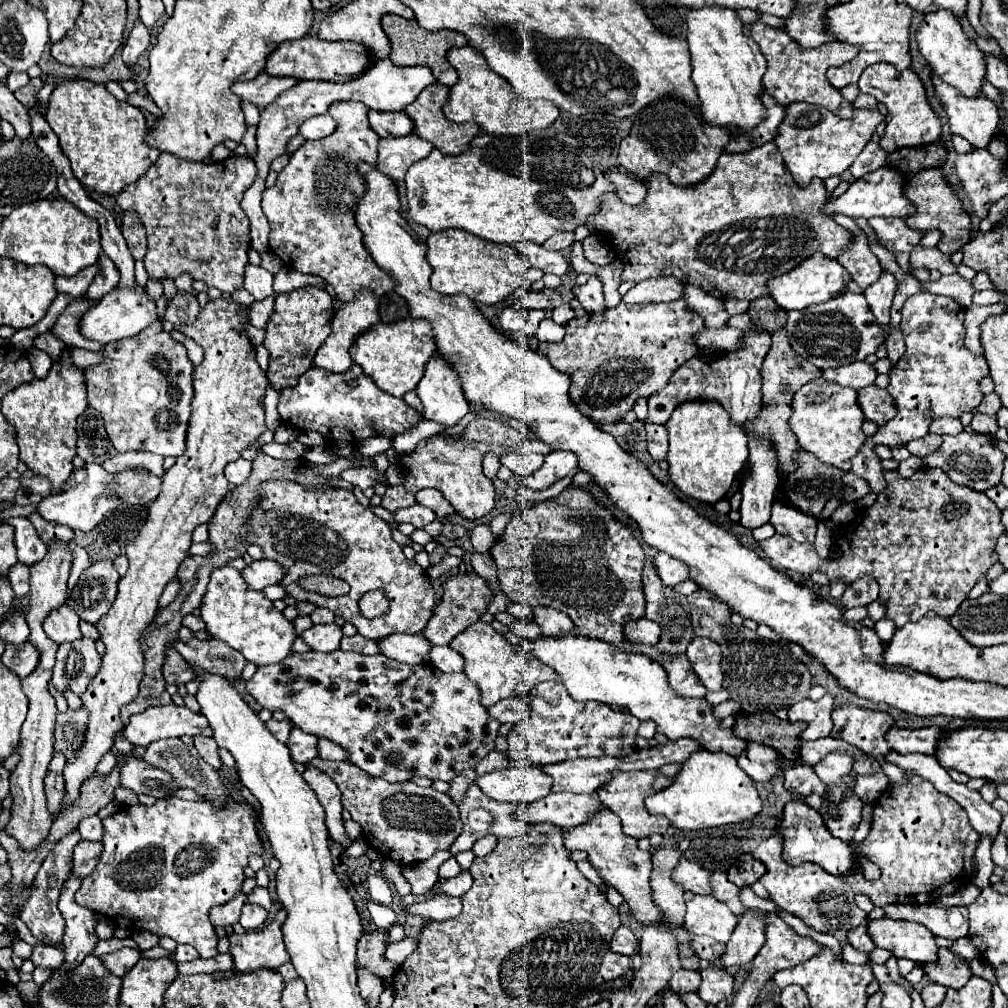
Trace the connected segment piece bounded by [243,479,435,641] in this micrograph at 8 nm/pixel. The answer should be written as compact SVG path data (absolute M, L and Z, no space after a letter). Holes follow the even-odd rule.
M275 479L259 485L261 497L259 497L259 509L251 513L251 519L247 519L247 533L243 535L243 541L247 545L259 545L267 559L287 567L287 575L279 581L279 585L287 591L287 595L295 597L297 601L309 601L317 607L327 607L335 615L341 615L347 623L355 625L357 631L363 637L369 637L373 641L379 641L385 635L391 633L421 633L429 617L433 615L433 587L427 577L427 571L423 571L415 561L407 559L403 555L403 549L393 541L391 537L391 525L377 517L369 507L363 507L353 491L347 489L333 489L333 487L315 487L311 491L309 487L299 487L299 483L291 483L285 479ZM299 575L335 575L351 585L351 591L341 597L325 597L317 593L305 593L299 589L297 579ZM371 589L383 589L391 601L389 613L381 615L379 619L365 619L359 609L357 601L363 593Z

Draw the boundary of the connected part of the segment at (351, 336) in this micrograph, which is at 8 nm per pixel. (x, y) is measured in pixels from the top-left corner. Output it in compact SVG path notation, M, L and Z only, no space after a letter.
M361 291L357 295L355 301L345 303L339 311L335 311L333 321L331 321L331 335L325 339L325 343L317 349L317 355L313 359L313 367L323 369L327 373L347 373L353 367L353 359L349 355L351 343L355 343L355 339L367 331L369 327L373 327L375 323L379 323L379 313L377 313L377 297L371 291Z

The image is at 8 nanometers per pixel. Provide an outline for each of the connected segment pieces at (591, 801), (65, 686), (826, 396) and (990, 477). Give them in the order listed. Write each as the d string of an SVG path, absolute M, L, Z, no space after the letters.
M549 793L547 797L521 807L517 815L527 815L529 823L553 823L561 829L571 829L585 823L603 805L597 795Z
M81 637L75 643L63 643L57 649L51 685L59 693L71 691L81 695L101 667L101 655L95 651L95 641Z
M813 379L811 383L803 385L791 403L791 431L797 437L797 443L803 451L813 453L823 463L829 463L837 469L849 471L851 457L857 455L859 447L865 441L861 425L865 421L863 411L857 405L857 391L847 389L825 379Z
M959 433L959 435L943 435L943 443L929 455L921 457L925 467L939 467L943 469L955 483L961 483L973 491L985 491L989 487L995 487L1001 481L1001 471L1003 471L1003 461L1007 457L995 449L993 439L987 435L969 435L969 433Z

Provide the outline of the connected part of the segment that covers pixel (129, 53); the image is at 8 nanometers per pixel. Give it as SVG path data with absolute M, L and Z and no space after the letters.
M137 21L137 25L135 25L133 31L129 33L129 39L127 39L125 47L123 47L123 61L125 61L127 69L133 69L133 67L135 67L139 55L141 55L143 51L147 51L149 43L151 43L149 31L145 29L145 25L143 25L141 21Z

